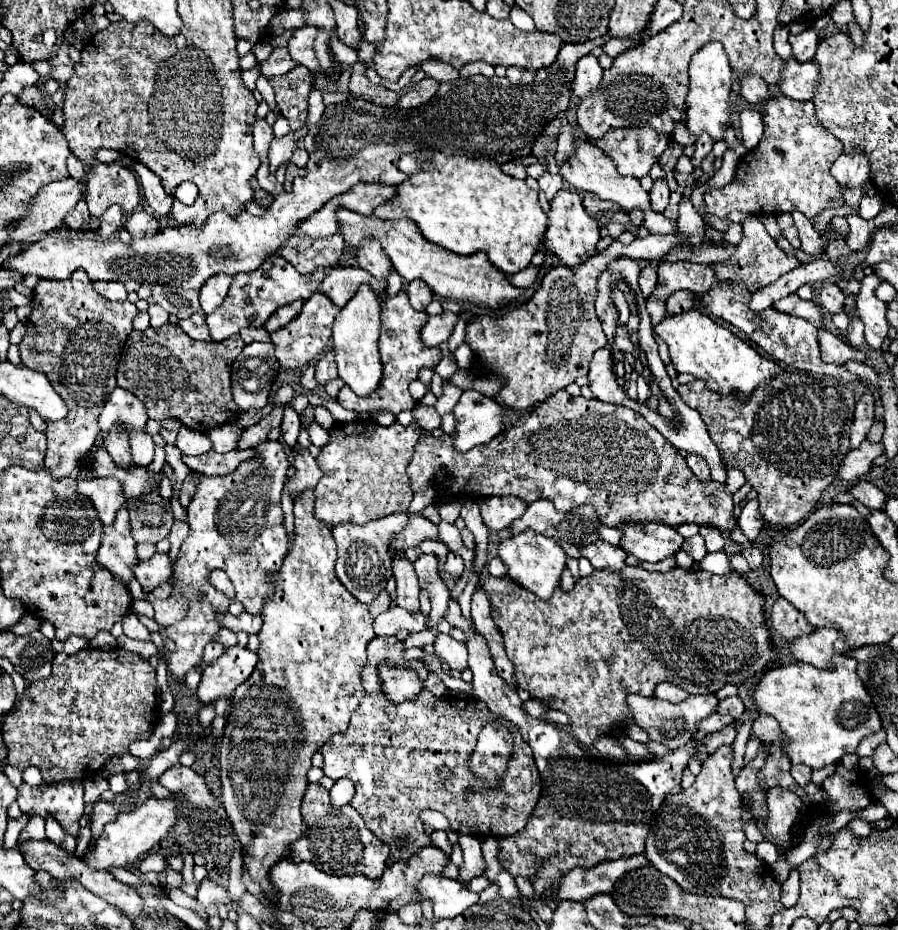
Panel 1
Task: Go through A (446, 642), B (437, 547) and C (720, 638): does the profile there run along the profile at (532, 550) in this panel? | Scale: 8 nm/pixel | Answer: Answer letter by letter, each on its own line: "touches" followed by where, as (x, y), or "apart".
A: apart
B: apart
C: touches (529, 590)

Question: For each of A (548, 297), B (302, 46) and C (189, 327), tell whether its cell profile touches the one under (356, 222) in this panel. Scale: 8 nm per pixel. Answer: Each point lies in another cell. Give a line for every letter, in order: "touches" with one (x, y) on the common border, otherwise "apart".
A: touches (493, 308)
B: apart
C: apart

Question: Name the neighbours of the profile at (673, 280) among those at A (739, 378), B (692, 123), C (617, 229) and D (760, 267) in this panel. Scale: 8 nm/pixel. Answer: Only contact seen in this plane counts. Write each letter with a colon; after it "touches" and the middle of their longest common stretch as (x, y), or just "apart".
A: touches (660, 320)
B: apart
C: apart
D: touches (715, 284)

